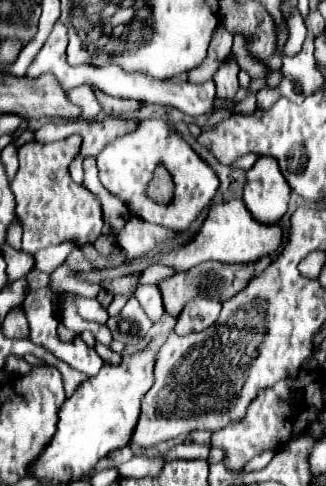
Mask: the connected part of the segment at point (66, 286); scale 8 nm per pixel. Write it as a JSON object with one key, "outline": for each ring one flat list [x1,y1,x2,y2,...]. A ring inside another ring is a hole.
{"outline":[[62,264,50,275,50,289,52,292,62,294,64,292,77,293,85,298,96,298,102,289,100,284,91,283,75,276,67,264]]}

